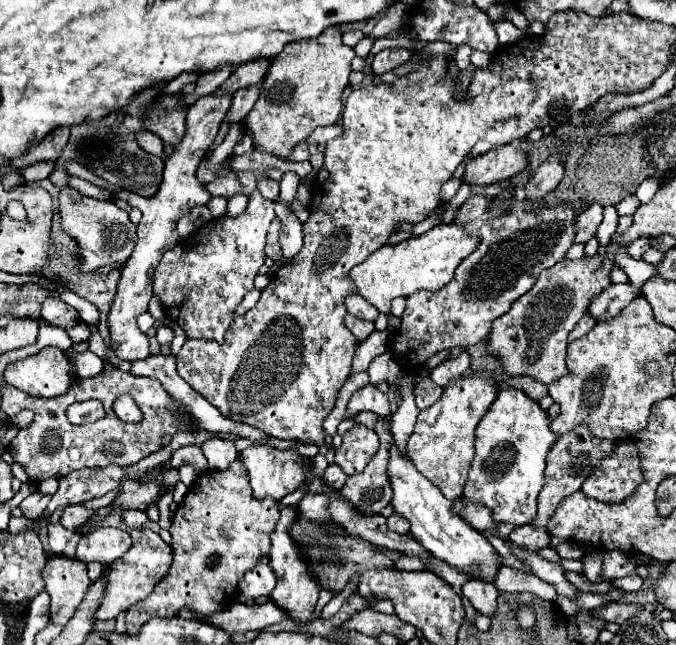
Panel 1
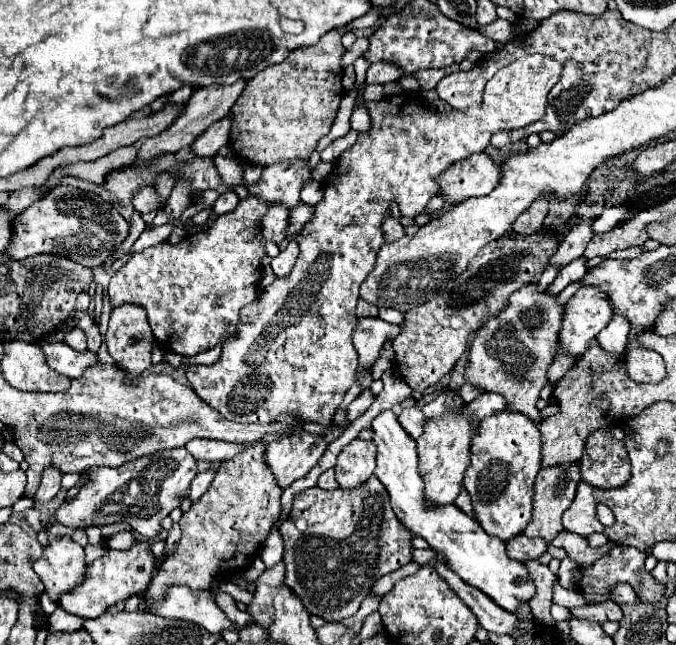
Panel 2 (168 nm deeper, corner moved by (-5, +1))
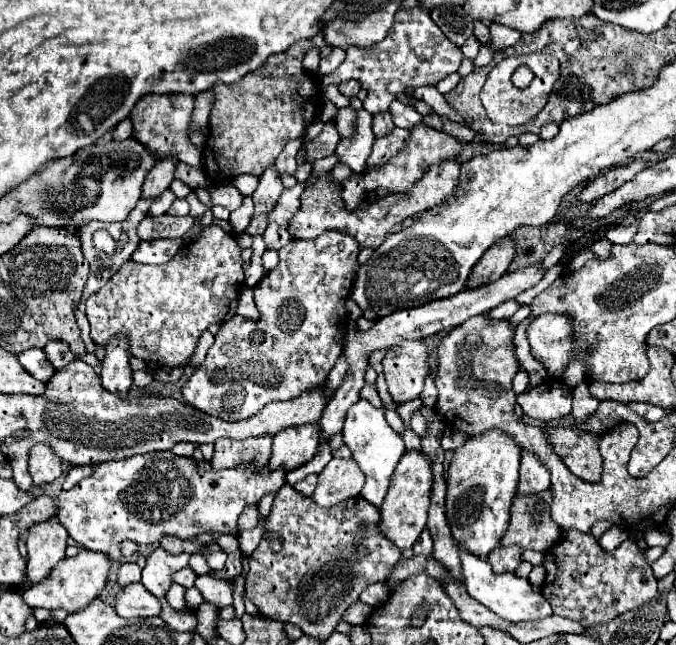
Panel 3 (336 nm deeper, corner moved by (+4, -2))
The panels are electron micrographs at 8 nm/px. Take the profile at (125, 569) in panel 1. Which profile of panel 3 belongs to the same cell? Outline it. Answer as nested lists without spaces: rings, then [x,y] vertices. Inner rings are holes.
[[[81,550],[77,556],[71,556],[71,558],[65,556],[63,562],[53,566],[45,582],[31,584],[23,592],[23,598],[29,608],[47,608],[47,610],[65,608],[67,612],[77,612],[79,608],[87,606],[93,598],[99,596],[99,592],[107,584],[107,574],[109,574],[109,558],[105,554]]]

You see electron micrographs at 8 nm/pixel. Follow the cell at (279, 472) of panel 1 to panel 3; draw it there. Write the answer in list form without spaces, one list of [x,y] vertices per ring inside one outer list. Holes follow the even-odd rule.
[[[319,424],[291,426],[289,430],[281,430],[273,438],[273,454],[269,460],[271,470],[285,468],[295,470],[309,462],[319,446]]]

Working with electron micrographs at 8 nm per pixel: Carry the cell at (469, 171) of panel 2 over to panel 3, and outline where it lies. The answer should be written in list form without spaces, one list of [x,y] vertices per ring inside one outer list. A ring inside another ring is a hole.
[[[445,160],[439,164],[429,166],[429,170],[423,174],[421,182],[409,190],[409,194],[387,194],[377,200],[367,200],[357,206],[357,210],[349,212],[345,208],[345,202],[341,202],[341,182],[333,184],[333,178],[329,174],[323,174],[319,178],[309,176],[309,186],[301,194],[301,208],[299,212],[289,220],[289,234],[291,238],[317,238],[327,230],[337,230],[343,234],[351,234],[361,248],[379,248],[383,238],[389,234],[389,230],[403,222],[406,218],[412,217],[413,214],[419,214],[441,204],[453,190],[457,188],[457,176],[459,176],[459,162],[455,160]]]

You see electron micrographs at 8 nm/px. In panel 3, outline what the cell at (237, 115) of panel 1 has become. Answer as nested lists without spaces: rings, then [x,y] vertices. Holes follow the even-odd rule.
[[[165,158],[159,164],[155,164],[151,168],[151,172],[147,174],[143,188],[141,188],[141,198],[155,198],[159,196],[163,190],[169,188],[171,180],[173,180],[173,170],[175,170],[177,160],[175,158]]]

